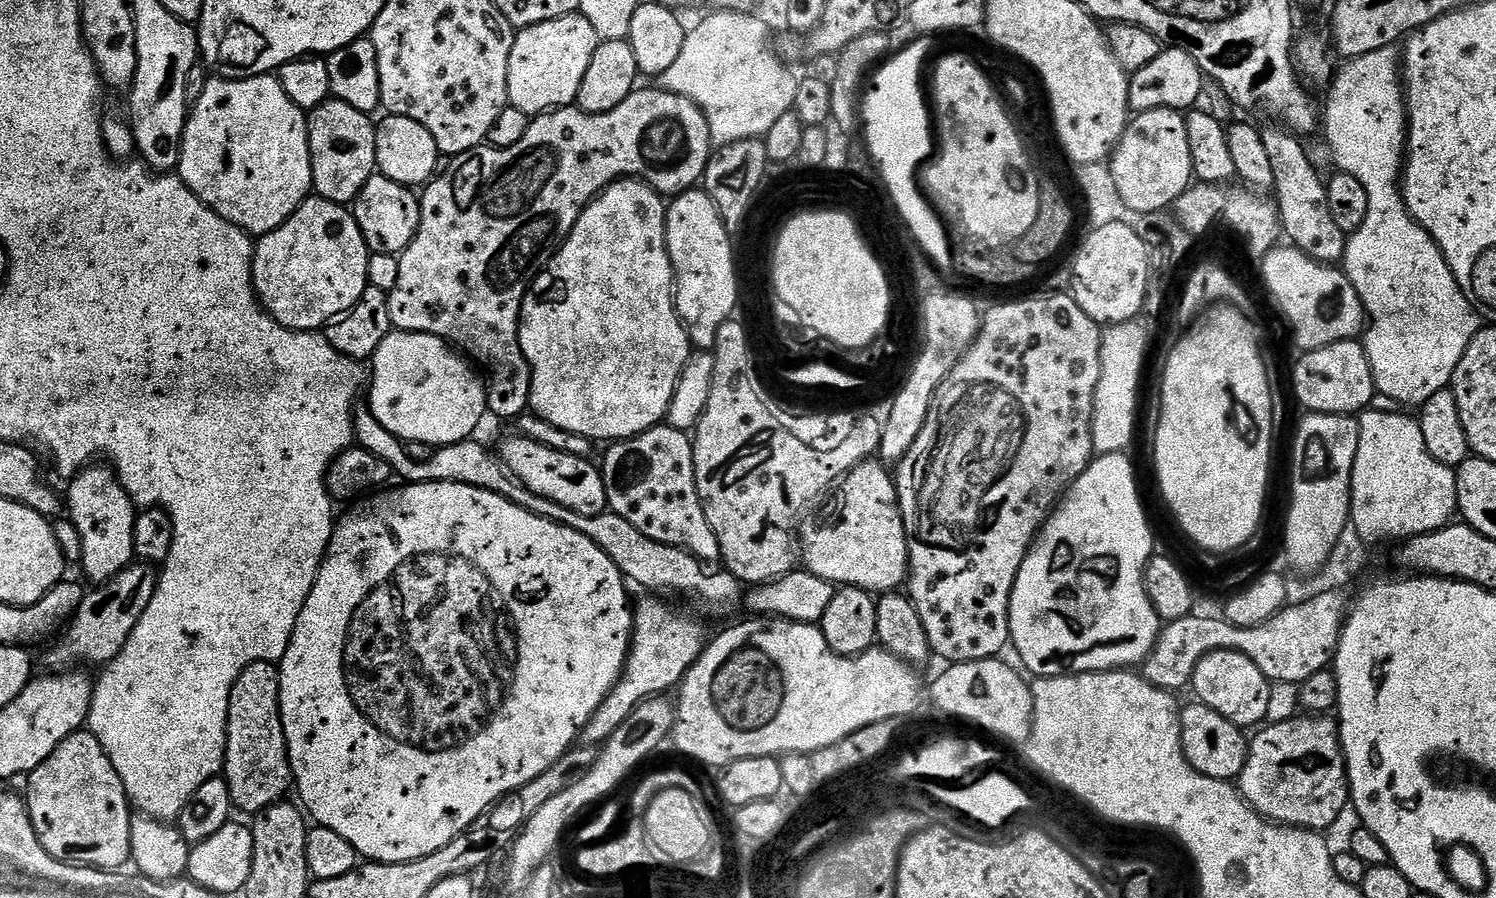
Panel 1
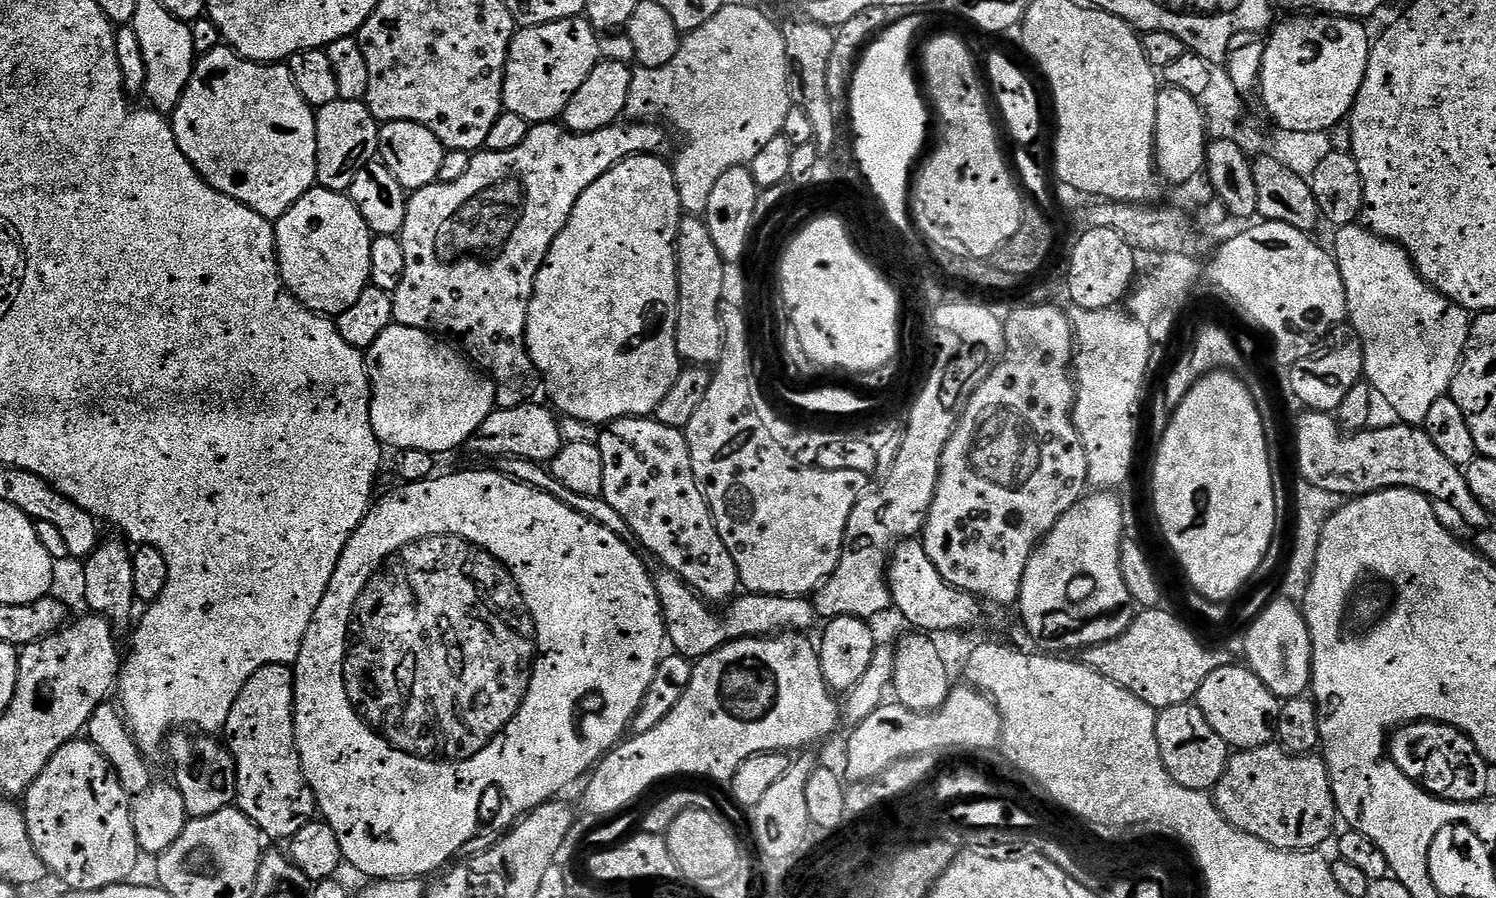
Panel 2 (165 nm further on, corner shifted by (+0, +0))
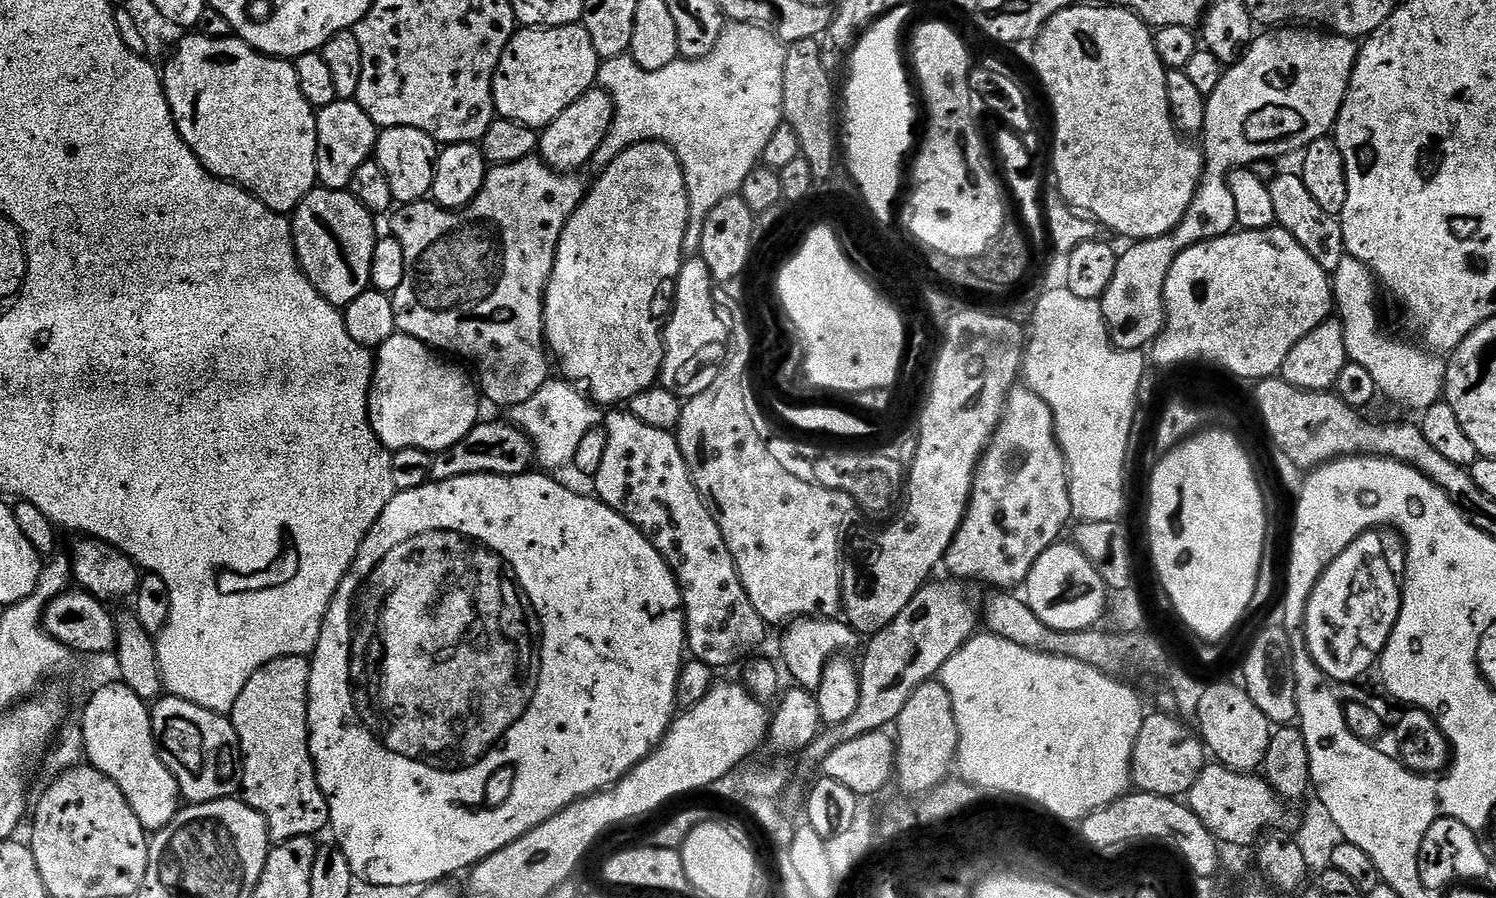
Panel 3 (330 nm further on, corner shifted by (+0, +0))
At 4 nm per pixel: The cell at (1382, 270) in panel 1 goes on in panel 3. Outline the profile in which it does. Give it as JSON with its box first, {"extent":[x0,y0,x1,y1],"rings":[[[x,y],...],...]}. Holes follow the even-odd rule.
{"extent":[1331,254,1445,414],"rings":[[[1347,254],[1338,262],[1338,270],[1331,273],[1334,308],[1344,328],[1344,341],[1351,363],[1362,366],[1374,378],[1377,389],[1390,396],[1404,408],[1413,408],[1416,414],[1441,403],[1444,394],[1445,361],[1439,355],[1404,340],[1395,340],[1384,333],[1380,312],[1376,309],[1378,281],[1358,258]]]}

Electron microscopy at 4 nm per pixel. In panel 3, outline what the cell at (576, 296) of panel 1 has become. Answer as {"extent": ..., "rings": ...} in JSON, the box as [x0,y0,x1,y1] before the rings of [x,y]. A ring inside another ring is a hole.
{"extent":[544,140,688,406],"rings":[[[644,140],[641,144],[631,144],[625,152],[618,154],[618,158],[614,158],[614,162],[610,162],[599,175],[600,177],[585,191],[584,201],[576,207],[560,235],[554,266],[548,279],[548,288],[544,292],[544,339],[551,355],[555,359],[556,356],[560,359],[560,368],[565,372],[561,373],[569,381],[579,382],[583,385],[587,395],[597,405],[624,406],[638,393],[646,391],[659,381],[660,368],[664,365],[662,333],[674,303],[676,279],[680,273],[680,265],[686,259],[682,250],[682,238],[686,238],[686,226],[688,225],[688,195],[686,194],[686,178],[682,166],[678,162],[674,150],[670,150],[670,146],[663,144],[661,140]]]}

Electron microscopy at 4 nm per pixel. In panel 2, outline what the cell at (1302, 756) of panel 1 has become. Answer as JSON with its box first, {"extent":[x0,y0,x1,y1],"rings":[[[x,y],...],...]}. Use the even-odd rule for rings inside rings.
{"extent":[1214,742,1338,852],"rings":[[[1276,742],[1233,751],[1229,755],[1222,778],[1216,783],[1214,799],[1226,822],[1230,822],[1246,834],[1254,834],[1254,838],[1262,838],[1262,842],[1270,846],[1287,852],[1319,849],[1321,847],[1319,844],[1333,839],[1332,827],[1338,824],[1332,783],[1328,777],[1328,765],[1316,754],[1294,756]]]}

